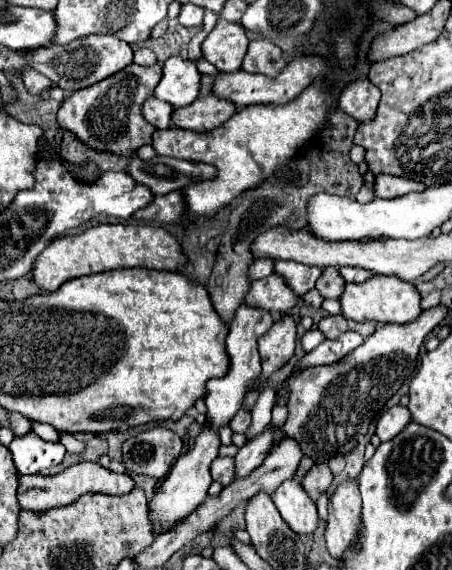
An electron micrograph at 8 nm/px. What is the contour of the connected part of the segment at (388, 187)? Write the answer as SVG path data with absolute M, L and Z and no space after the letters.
M376 174L374 178L374 192L380 198L394 198L404 196L406 192L420 192L426 188L424 182L412 176L392 176L392 174Z

